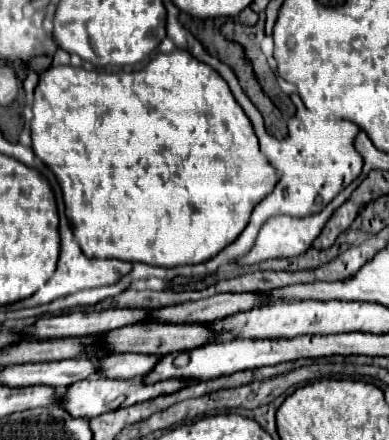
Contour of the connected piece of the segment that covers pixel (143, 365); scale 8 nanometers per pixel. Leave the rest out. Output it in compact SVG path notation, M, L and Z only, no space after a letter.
M119 353L107 355L99 361L99 371L111 379L143 379L153 371L155 363L161 355L145 355L145 353Z

